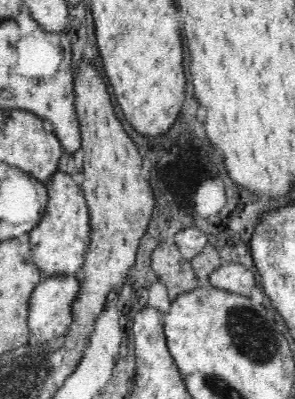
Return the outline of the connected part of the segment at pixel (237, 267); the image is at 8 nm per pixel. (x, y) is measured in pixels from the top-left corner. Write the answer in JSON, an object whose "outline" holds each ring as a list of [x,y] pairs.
{"outline":[[[229,263],[213,271],[208,277],[213,288],[226,289],[231,293],[250,297],[255,287],[255,275],[243,264]]]}

